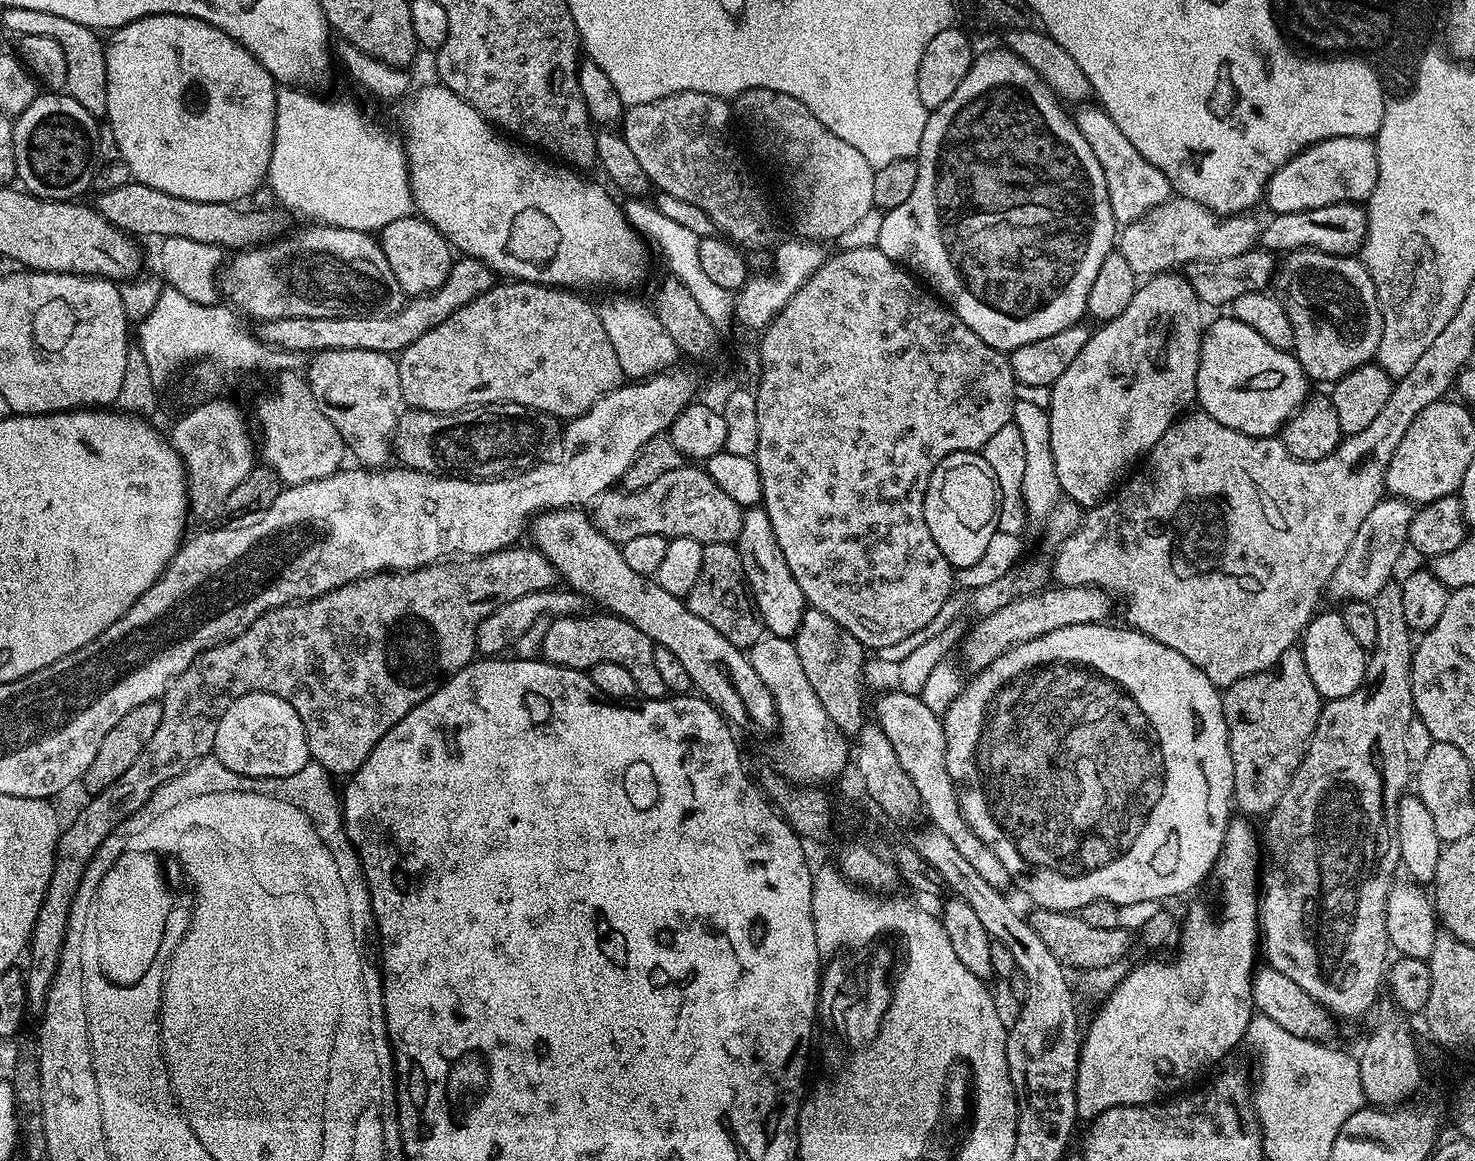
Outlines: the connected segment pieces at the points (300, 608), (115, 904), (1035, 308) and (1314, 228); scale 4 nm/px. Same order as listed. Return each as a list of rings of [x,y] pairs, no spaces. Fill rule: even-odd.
[[[520,547],[504,548],[501,552],[485,556],[460,558],[455,562],[427,564],[409,572],[375,572],[372,576],[363,576],[312,600],[283,604],[281,608],[270,610],[233,640],[222,642],[194,658],[194,662],[190,662],[184,673],[164,691],[162,723],[158,730],[154,730],[154,738],[146,742],[146,750],[138,754],[138,759],[126,774],[122,774],[122,778],[118,778],[118,782],[95,793],[92,801],[69,824],[67,821],[61,831],[50,886],[38,910],[32,939],[26,949],[28,968],[25,967],[23,973],[28,995],[27,1011],[31,1015],[33,1012],[36,1018],[44,1015],[44,1003],[48,1001],[50,986],[57,976],[64,941],[70,935],[70,910],[74,906],[78,886],[82,886],[86,866],[90,866],[98,846],[102,846],[108,835],[121,827],[120,823],[127,816],[143,813],[158,789],[178,778],[190,765],[213,755],[219,719],[235,699],[248,692],[266,691],[290,702],[305,724],[311,759],[331,772],[333,777],[351,776],[362,762],[366,762],[366,758],[370,758],[370,750],[374,750],[381,738],[398,726],[414,706],[426,702],[426,698],[437,692],[445,680],[472,663],[477,655],[476,631],[485,618],[494,614],[498,606],[514,602],[514,598],[545,591],[557,583],[556,568],[544,555],[535,547]]]
[[[123,853],[102,879],[100,889],[96,891],[94,905],[94,932],[96,928],[96,956],[94,966],[102,966],[112,978],[130,982],[140,976],[142,970],[150,966],[162,942],[166,942],[166,926],[160,926],[162,920],[168,918],[168,896],[172,896],[172,878],[158,854],[127,854]]]
[[[1004,46],[992,48],[981,56],[979,53],[973,59],[970,70],[966,70],[966,78],[962,78],[958,90],[954,90],[954,95],[946,98],[942,106],[929,111],[926,130],[922,130],[920,150],[914,157],[918,166],[914,191],[906,202],[902,202],[902,206],[894,206],[883,213],[884,221],[874,240],[875,247],[880,248],[886,258],[923,277],[947,301],[956,316],[962,318],[962,322],[966,322],[966,326],[970,326],[970,330],[974,330],[982,342],[986,342],[986,346],[994,346],[1005,354],[1018,346],[1026,346],[1026,342],[1050,338],[1050,334],[1058,334],[1058,330],[1066,330],[1071,324],[1081,323],[1085,319],[1090,286],[1094,286],[1094,278],[1102,262],[1114,250],[1118,240],[1118,225],[1110,208],[1106,174],[1102,174],[1102,166],[1098,166],[1098,158],[1094,158],[1090,142],[1086,142],[1075,119],[1063,107],[1067,108],[1056,93],[1046,86],[1046,82],[1042,82],[1042,78],[1038,78],[1038,74],[1030,70],[1022,58],[1018,58],[1018,54],[1009,52]]]
[[[1335,204],[1318,206],[1318,210],[1298,210],[1294,214],[1275,213],[1269,224],[1262,228],[1262,244],[1273,254],[1298,252],[1310,248],[1331,256],[1355,257],[1364,245],[1368,229],[1368,214],[1360,204]]]

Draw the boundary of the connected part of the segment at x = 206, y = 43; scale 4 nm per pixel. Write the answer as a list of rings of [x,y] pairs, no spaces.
[[[147,16],[115,29],[111,36],[112,41],[109,39],[106,44],[106,82],[108,83],[106,120],[114,130],[114,142],[118,142],[118,150],[122,150],[122,158],[126,158],[126,166],[130,166],[130,174],[135,183],[154,186],[154,190],[162,190],[174,198],[190,198],[194,202],[219,204],[244,202],[240,200],[246,199],[259,184],[265,183],[270,166],[270,154],[274,150],[274,118],[278,84],[261,66],[258,58],[250,54],[250,50],[246,50],[234,38],[230,38],[225,32],[205,20],[189,16]]]

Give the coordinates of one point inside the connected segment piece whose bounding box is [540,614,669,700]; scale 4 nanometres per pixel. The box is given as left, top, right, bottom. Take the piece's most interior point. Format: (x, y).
(582, 641)

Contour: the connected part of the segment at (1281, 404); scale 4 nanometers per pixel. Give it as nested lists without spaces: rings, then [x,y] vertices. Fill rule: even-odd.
[[[1224,314],[1221,320],[1205,327],[1198,358],[1195,403],[1199,411],[1214,418],[1214,422],[1222,422],[1222,426],[1230,426],[1230,430],[1238,430],[1242,434],[1275,437],[1288,419],[1298,411],[1300,405],[1308,399],[1308,387],[1309,378],[1296,361],[1295,355],[1270,346],[1270,342],[1266,342],[1262,334],[1250,330],[1246,322],[1238,322],[1230,314]]]

